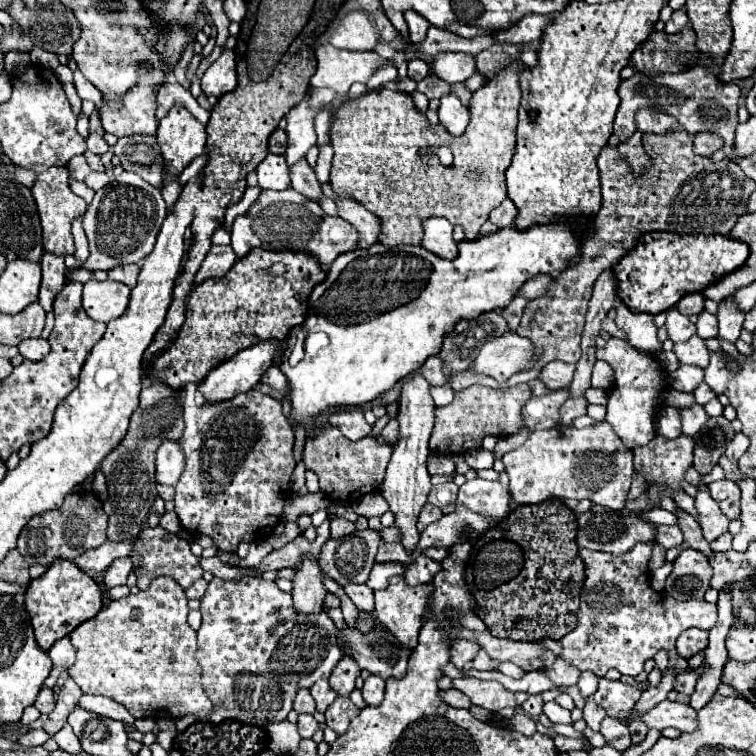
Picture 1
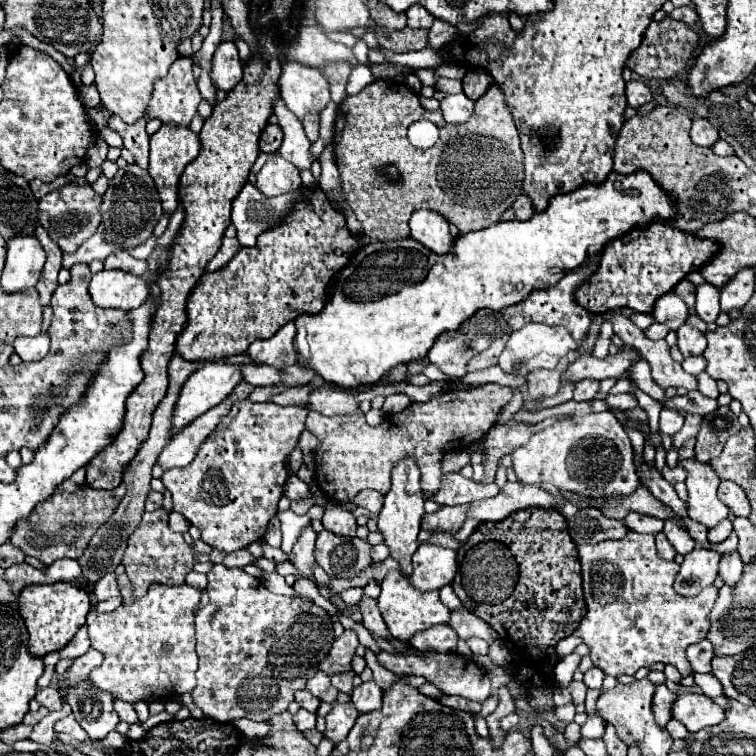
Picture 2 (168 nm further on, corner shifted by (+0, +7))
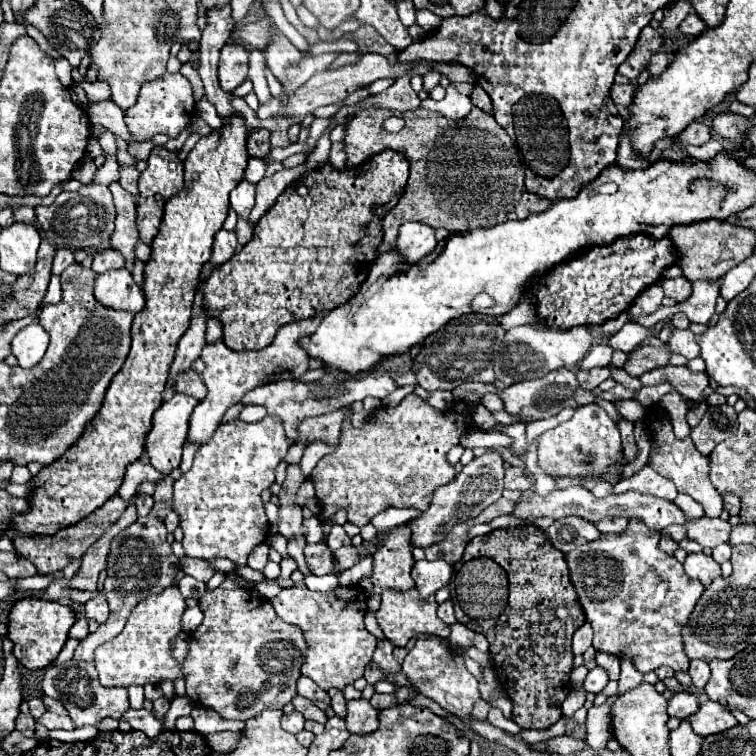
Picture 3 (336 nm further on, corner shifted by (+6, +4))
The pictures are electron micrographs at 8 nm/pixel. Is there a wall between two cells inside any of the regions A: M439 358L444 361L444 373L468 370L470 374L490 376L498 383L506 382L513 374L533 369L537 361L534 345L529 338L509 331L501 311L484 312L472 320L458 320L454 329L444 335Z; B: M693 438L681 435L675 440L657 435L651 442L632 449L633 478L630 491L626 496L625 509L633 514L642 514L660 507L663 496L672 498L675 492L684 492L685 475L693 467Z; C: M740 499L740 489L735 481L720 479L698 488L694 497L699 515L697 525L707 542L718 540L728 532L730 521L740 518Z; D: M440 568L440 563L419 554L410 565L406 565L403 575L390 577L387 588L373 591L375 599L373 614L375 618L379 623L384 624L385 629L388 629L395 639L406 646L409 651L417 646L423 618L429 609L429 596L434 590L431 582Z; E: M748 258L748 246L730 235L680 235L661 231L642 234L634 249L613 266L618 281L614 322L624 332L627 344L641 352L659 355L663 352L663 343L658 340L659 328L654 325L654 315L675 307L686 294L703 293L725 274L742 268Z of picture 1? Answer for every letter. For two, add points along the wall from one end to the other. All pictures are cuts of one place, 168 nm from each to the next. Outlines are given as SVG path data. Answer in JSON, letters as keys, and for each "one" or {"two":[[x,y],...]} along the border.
{"A":{"two":[[508,331],[490,338],[477,351],[475,358],[467,369]]},"B":"one","C":{"two":[[707,486],[707,490],[716,502],[716,505],[731,520]]},"D":{"two":[[403,574],[403,578],[410,585],[424,582],[430,583]]},"E":{"two":[[617,298],[634,312],[654,314]]}}

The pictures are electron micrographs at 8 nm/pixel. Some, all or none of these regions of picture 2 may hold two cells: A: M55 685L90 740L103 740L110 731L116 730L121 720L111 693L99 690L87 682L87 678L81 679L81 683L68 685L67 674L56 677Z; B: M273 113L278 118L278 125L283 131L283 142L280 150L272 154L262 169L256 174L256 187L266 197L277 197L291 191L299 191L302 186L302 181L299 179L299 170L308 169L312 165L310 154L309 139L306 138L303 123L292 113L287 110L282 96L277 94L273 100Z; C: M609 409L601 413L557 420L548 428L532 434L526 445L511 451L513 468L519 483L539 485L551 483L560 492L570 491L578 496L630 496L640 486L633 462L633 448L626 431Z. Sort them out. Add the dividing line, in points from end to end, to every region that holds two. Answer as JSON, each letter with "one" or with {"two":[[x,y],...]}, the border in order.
{"A":"one","B":{"two":[[276,152],[289,160],[298,170]]},"C":"one"}

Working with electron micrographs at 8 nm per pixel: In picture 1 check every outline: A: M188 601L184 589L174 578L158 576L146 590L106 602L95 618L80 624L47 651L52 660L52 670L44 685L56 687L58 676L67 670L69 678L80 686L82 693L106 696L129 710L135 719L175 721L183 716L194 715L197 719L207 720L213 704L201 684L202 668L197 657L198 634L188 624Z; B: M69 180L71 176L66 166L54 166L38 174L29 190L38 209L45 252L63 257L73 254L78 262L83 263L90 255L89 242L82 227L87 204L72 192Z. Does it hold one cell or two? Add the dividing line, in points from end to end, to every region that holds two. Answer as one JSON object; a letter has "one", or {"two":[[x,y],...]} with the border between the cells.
{"A":{"two":[[68,637],[75,652],[74,661],[68,670]]},"B":{"two":[[82,217],[77,217],[70,224],[70,231],[74,242],[73,254]]}}

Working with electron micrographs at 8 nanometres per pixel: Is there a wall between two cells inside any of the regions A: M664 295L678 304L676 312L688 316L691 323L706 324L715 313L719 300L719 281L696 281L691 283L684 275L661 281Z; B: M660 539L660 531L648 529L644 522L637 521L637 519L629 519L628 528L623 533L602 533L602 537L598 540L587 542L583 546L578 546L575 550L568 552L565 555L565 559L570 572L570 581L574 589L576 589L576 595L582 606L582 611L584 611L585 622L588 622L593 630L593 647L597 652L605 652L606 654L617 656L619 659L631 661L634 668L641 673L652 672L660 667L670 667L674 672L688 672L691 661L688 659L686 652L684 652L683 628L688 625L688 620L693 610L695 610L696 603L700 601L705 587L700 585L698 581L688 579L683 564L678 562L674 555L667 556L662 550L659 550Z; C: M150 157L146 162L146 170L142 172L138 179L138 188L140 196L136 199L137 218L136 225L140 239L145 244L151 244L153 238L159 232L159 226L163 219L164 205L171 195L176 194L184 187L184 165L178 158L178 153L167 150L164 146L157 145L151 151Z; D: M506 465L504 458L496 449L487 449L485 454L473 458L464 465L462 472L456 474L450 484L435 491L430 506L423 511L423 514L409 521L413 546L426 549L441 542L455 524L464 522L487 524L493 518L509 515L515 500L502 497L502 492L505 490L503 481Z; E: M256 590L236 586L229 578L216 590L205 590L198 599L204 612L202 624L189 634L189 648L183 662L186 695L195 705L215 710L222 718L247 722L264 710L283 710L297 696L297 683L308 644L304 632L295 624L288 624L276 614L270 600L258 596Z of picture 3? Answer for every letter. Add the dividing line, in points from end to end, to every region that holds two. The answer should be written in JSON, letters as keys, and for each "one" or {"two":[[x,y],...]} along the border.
{"A":{"two":[[692,283],[691,292],[688,297],[678,303]]},"B":"one","C":"one","D":{"two":[[501,497],[487,505],[473,519],[473,522]]},"E":"one"}

